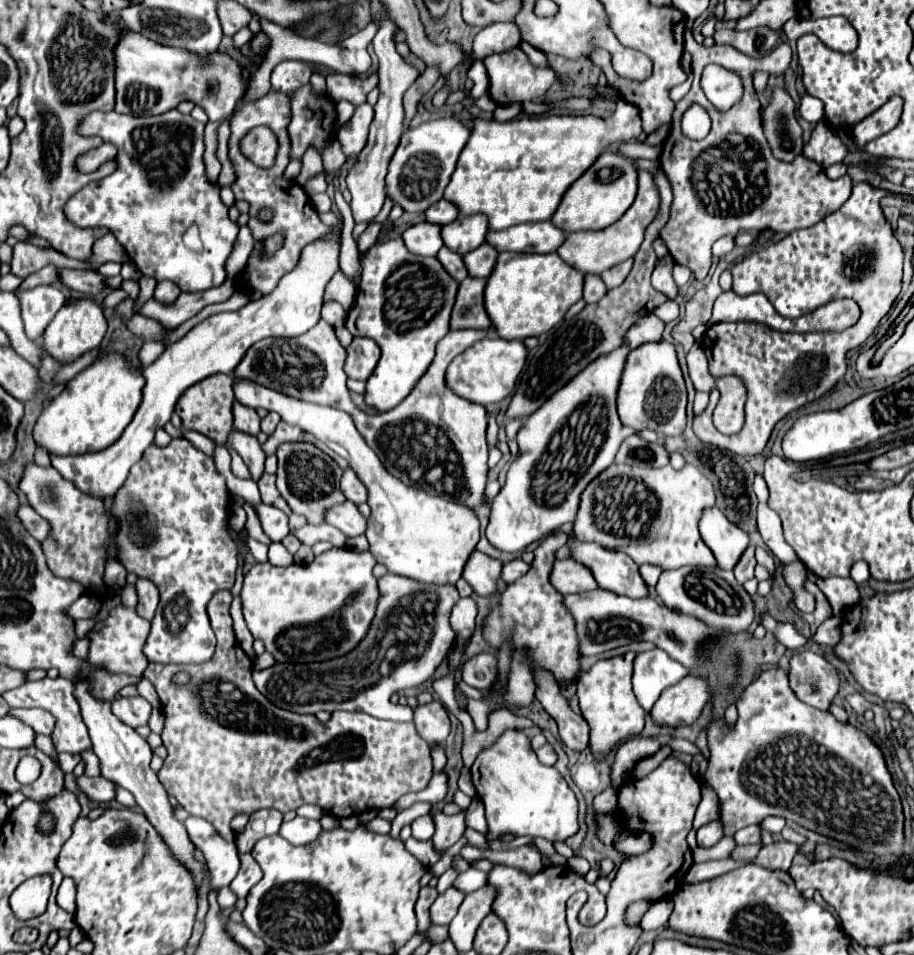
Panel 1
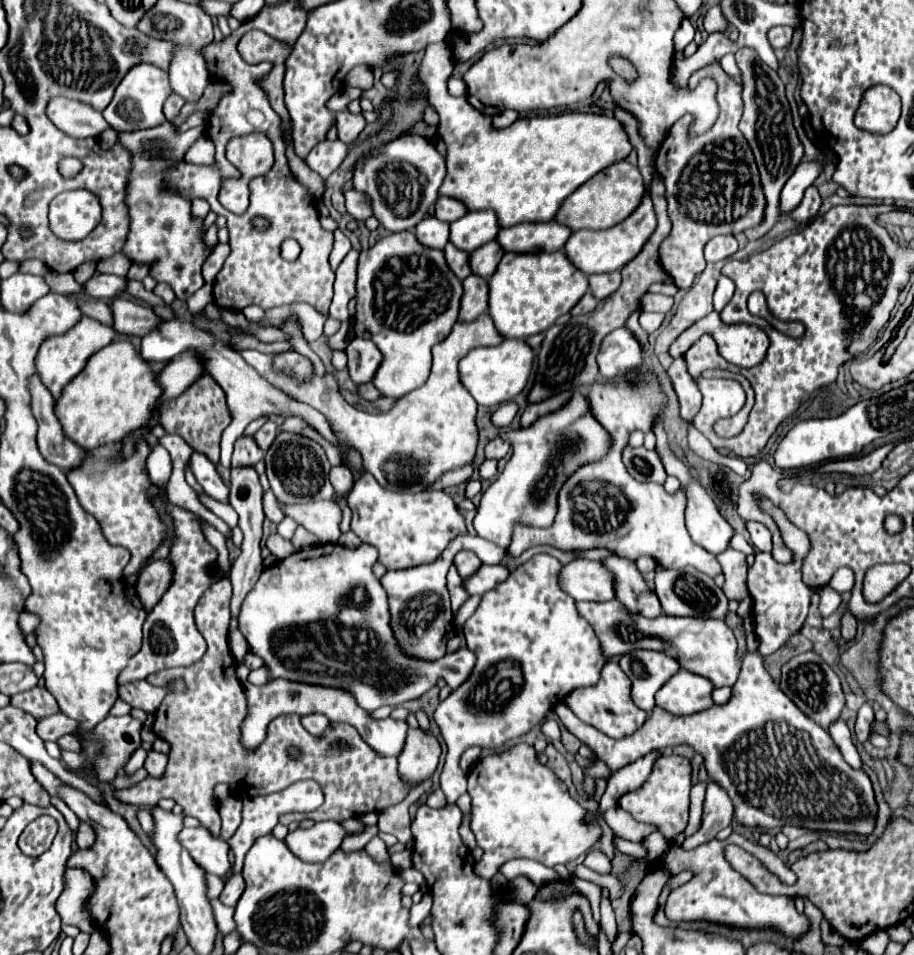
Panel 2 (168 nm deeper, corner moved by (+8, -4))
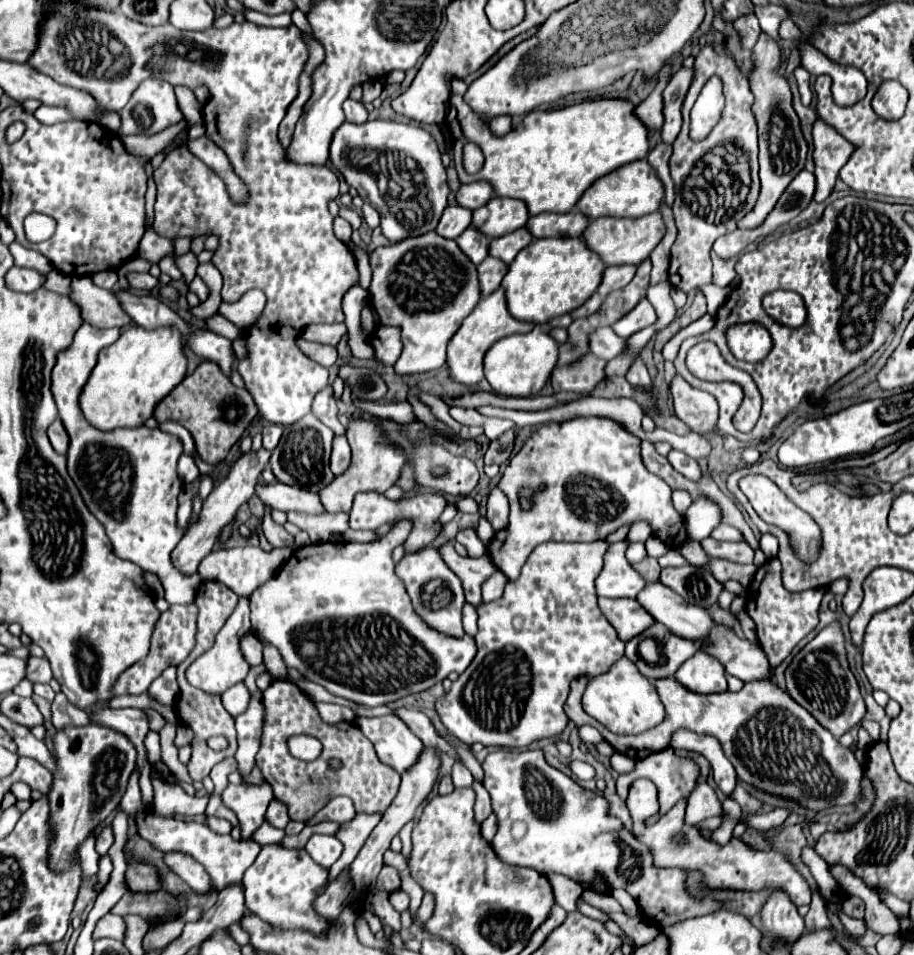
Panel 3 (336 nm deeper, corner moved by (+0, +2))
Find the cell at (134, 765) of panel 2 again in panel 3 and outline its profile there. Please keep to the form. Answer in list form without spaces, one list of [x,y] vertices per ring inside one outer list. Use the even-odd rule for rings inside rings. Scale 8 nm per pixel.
[[[139,767],[133,771],[129,779],[129,787],[121,799],[121,807],[127,815],[135,815],[137,809],[141,807],[141,797],[139,797]]]

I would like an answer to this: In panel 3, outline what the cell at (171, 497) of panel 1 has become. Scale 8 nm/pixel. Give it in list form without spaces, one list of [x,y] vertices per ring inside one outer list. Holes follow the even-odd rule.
[[[191,601],[189,605],[171,605],[165,613],[161,613],[157,627],[153,629],[149,655],[119,675],[119,679],[115,681],[115,687],[113,687],[115,695],[145,693],[149,689],[151,681],[155,677],[159,677],[163,669],[167,669],[171,665],[179,665],[181,661],[185,661],[195,643],[197,643],[197,605],[195,605],[195,601]]]

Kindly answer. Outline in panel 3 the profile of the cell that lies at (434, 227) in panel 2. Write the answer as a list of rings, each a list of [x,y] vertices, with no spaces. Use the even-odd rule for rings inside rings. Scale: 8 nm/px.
[[[459,205],[445,207],[445,213],[437,225],[437,233],[445,239],[457,239],[471,225],[471,211]]]

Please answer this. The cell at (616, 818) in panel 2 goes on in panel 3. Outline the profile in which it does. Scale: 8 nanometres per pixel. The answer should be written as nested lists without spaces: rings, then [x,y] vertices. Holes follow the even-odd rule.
[[[679,801],[675,809],[661,815],[655,825],[645,825],[649,817],[655,813],[647,807],[637,813],[637,809],[629,809],[633,819],[633,833],[635,837],[649,847],[653,853],[653,861],[657,867],[681,867],[687,871],[701,871],[703,873],[703,885],[707,889],[733,889],[733,891],[763,891],[763,889],[783,889],[783,893],[789,895],[789,899],[795,905],[809,905],[811,901],[811,887],[803,879],[803,875],[785,859],[779,851],[759,851],[751,845],[747,845],[741,837],[733,837],[726,845],[717,845],[701,837],[701,833],[695,827],[689,827],[683,823],[685,815],[685,801]],[[675,833],[683,835],[683,843],[673,841]]]

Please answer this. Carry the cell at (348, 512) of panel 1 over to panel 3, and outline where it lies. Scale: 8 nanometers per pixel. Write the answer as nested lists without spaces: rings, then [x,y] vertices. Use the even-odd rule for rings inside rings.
[[[271,483],[271,485],[257,485],[255,495],[271,505],[273,509],[279,511],[303,511],[303,513],[311,513],[311,515],[321,515],[325,513],[325,507],[321,507],[321,499],[317,497],[317,493],[309,493],[285,483]]]

